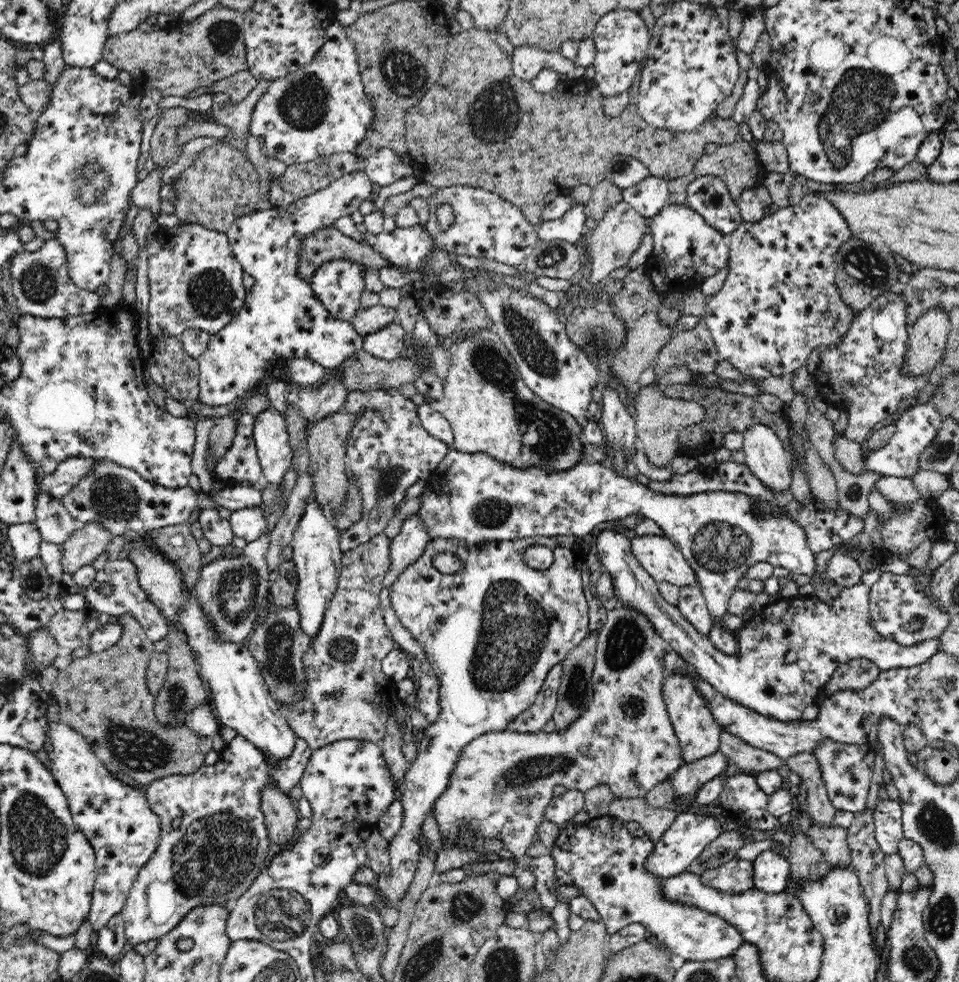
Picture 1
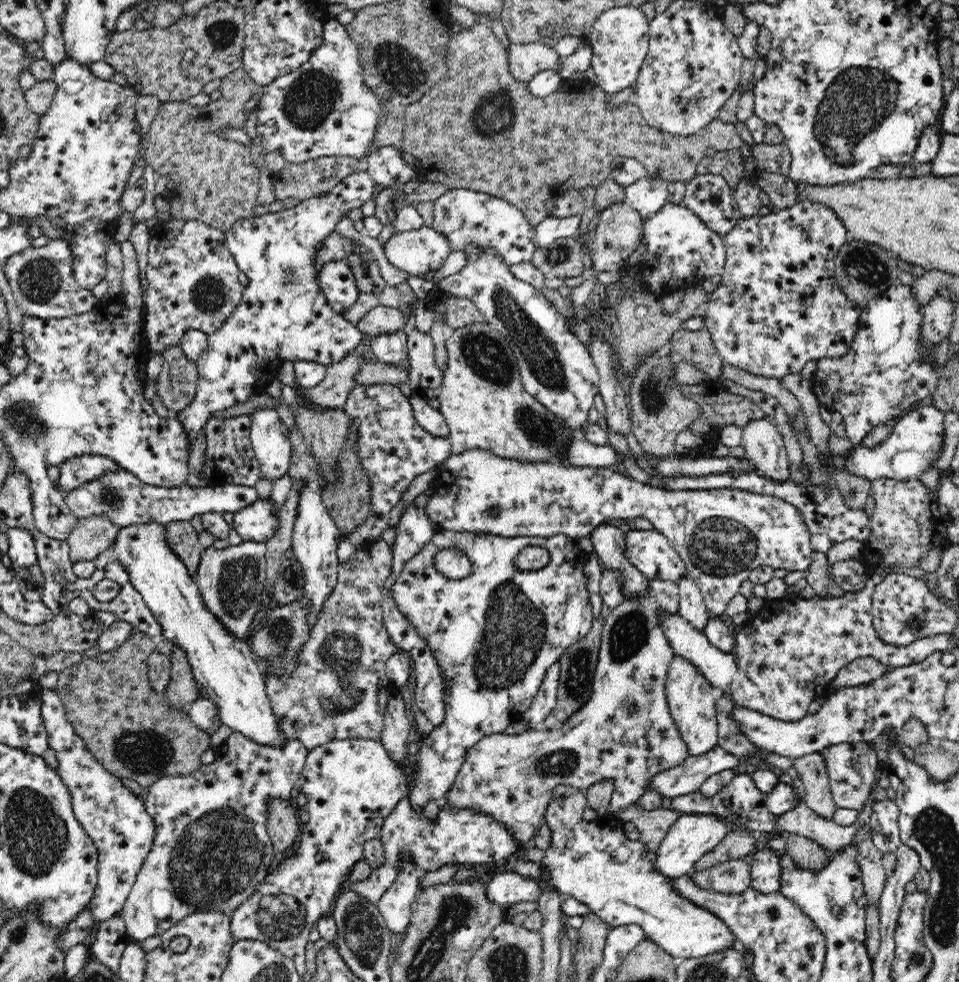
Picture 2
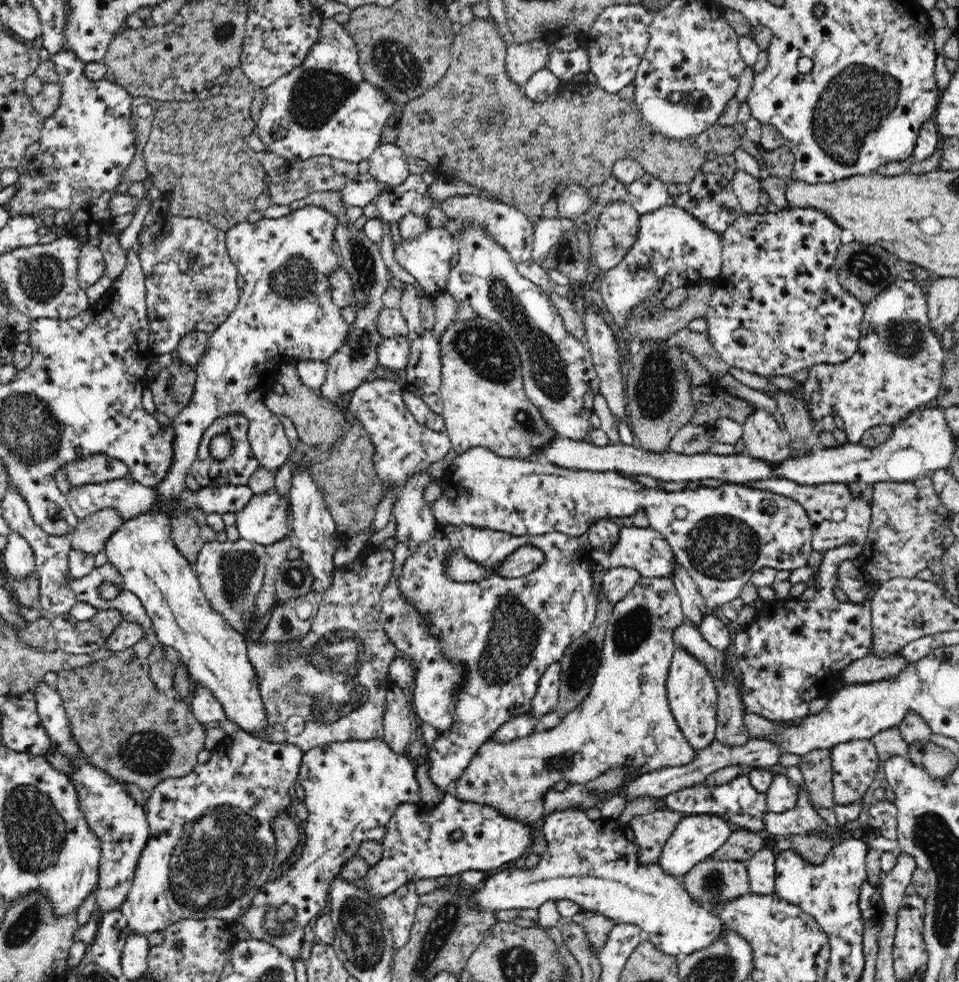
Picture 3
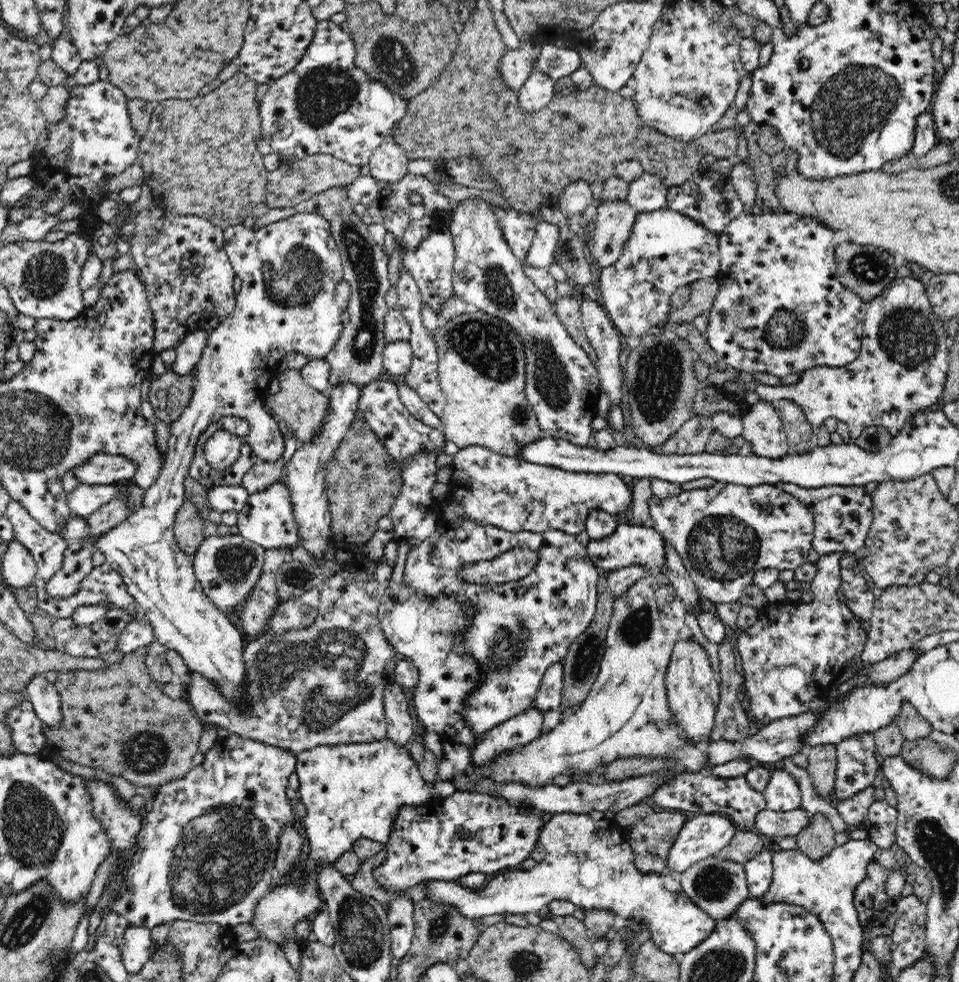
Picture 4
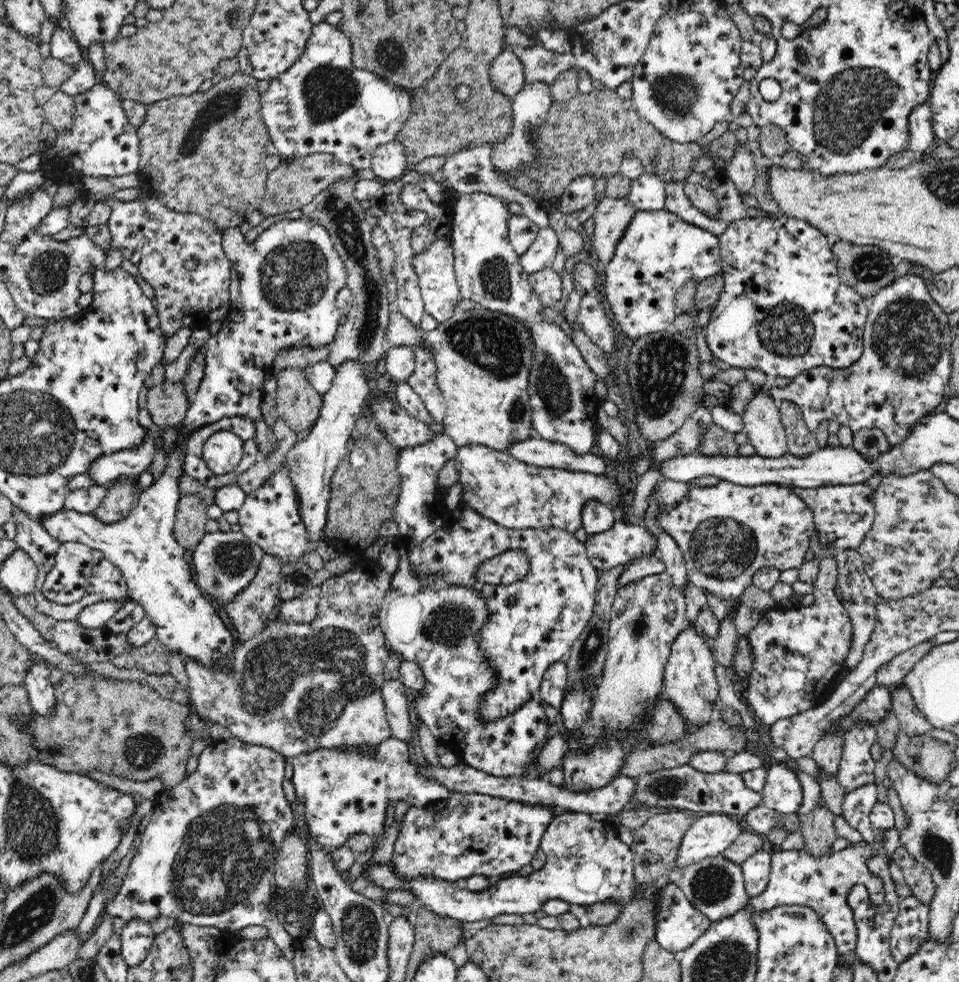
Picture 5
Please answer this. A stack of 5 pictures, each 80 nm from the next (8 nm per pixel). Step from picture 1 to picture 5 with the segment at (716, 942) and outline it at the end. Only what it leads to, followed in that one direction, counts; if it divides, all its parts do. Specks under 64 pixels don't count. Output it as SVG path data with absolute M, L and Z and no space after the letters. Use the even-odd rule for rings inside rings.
M584 812L562 813L552 819L541 844L547 856L542 869L534 871L528 878L518 874L504 877L495 886L480 893L468 891L457 881L449 882L430 876L404 879L395 872L391 861L368 860L363 866L362 874L365 873L370 883L382 891L410 892L419 902L419 907L460 923L491 919L499 914L535 913L550 899L560 899L586 908L605 900L616 900L616 903L624 906L637 896L633 876L634 853L618 839L614 823L594 820ZM670 884L660 898L656 942L676 954L687 950L709 930L711 921L685 898L678 885Z

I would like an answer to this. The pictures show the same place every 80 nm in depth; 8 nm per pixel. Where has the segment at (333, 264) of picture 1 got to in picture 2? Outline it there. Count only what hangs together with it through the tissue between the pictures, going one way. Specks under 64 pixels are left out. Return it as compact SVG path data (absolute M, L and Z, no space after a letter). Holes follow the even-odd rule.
M344 261L326 263L319 272L319 285L332 308L342 313L358 300L358 287L354 275Z

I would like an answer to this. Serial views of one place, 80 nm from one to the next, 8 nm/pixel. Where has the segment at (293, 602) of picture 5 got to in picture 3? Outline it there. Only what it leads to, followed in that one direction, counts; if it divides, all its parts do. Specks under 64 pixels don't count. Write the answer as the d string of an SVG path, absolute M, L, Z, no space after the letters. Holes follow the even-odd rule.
M312 588L304 596L293 598L278 606L272 612L272 617L261 635L261 641L284 642L302 638L313 624L317 615L320 597Z

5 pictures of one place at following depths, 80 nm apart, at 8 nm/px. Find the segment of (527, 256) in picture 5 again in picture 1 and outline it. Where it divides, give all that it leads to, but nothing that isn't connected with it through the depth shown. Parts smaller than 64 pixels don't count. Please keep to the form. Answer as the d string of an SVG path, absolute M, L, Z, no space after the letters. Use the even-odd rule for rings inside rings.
M574 206L556 221L542 221L537 227L537 239L540 241L566 240L583 244L589 229L586 219L587 209Z

